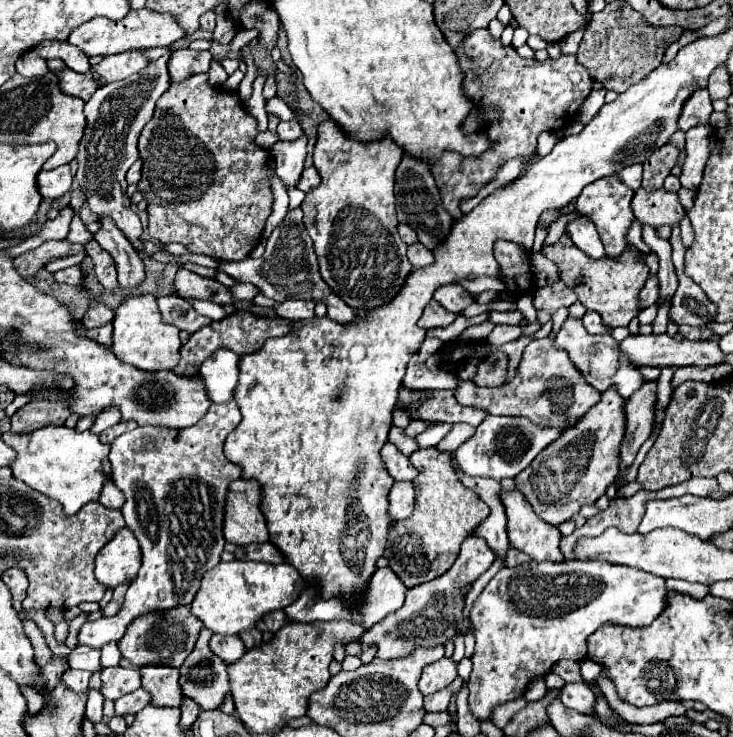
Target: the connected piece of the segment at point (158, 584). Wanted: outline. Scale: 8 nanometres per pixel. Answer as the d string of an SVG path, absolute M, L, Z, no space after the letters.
M235 401L223 405L211 405L207 415L193 427L169 429L169 427L137 427L123 433L111 443L111 479L125 493L125 505L121 509L127 527L139 539L143 551L143 565L135 581L131 581L121 611L115 617L101 617L97 621L85 621L79 631L79 643L87 647L103 647L111 641L121 641L129 623L137 617L155 611L167 611L179 605L189 605L199 589L201 577L207 569L215 567L221 561L225 537L223 537L223 509L227 485L239 479L241 469L225 459L223 443L227 435L235 429L235 417L241 417L241 411Z

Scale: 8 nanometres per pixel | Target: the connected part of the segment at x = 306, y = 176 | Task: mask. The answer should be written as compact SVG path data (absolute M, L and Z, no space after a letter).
M307 167L307 169L303 169L303 173L301 173L301 179L299 179L299 183L297 183L297 189L309 193L311 189L315 189L315 187L319 185L319 181L321 181L321 177L319 177L317 169L315 169L315 167Z

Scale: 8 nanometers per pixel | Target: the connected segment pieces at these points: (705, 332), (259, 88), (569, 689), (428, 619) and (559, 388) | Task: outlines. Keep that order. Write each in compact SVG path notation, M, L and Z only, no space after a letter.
M681 325L678 332L688 340L706 340L713 335L711 329L707 329L707 325L694 327L689 325Z
M257 77L253 81L251 99L245 103L247 111L257 119L257 131L259 133L267 131L267 109L265 109L265 97L261 95L263 93L263 83L265 83L265 77Z
M565 683L561 689L561 701L565 707L589 715L595 705L595 695L585 683Z
M469 537L469 541L461 545L461 553L453 567L435 581L409 589L405 605L399 611L383 617L379 625L373 625L363 635L363 643L375 643L379 659L399 659L411 655L419 647L445 645L447 641L453 641L457 635L473 631L471 621L463 617L465 597L471 591L471 585L477 581L477 577L485 573L493 561L495 555L487 549L485 541L479 537Z
M543 337L527 345L517 373L509 383L489 389L473 385L471 381L459 381L455 397L461 405L483 409L489 415L525 415L537 421L537 425L567 425L567 421L573 425L601 399L601 393L595 393L595 389L579 377L567 353L555 347L555 337Z

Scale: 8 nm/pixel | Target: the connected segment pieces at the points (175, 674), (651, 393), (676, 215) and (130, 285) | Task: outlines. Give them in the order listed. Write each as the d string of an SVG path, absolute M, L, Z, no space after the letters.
M145 665L141 667L143 689L153 695L153 705L159 707L179 707L183 697L179 697L179 671L167 665Z
M647 381L639 393L633 393L625 405L625 437L619 449L619 479L633 465L637 451L649 439L653 429L653 405L657 383Z
M639 187L633 195L631 209L635 213L635 219L643 225L675 225L685 217L685 209L681 207L677 193L659 189L643 189Z
M99 217L99 225L101 227L95 233L95 241L113 257L121 289L133 293L145 279L143 259L135 253L135 249L131 249L131 243L111 221L111 217Z

